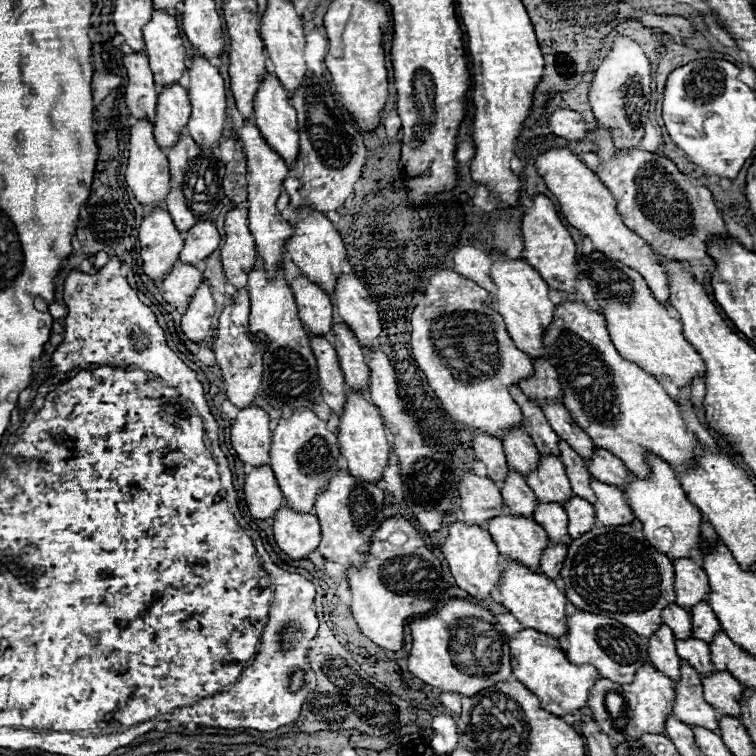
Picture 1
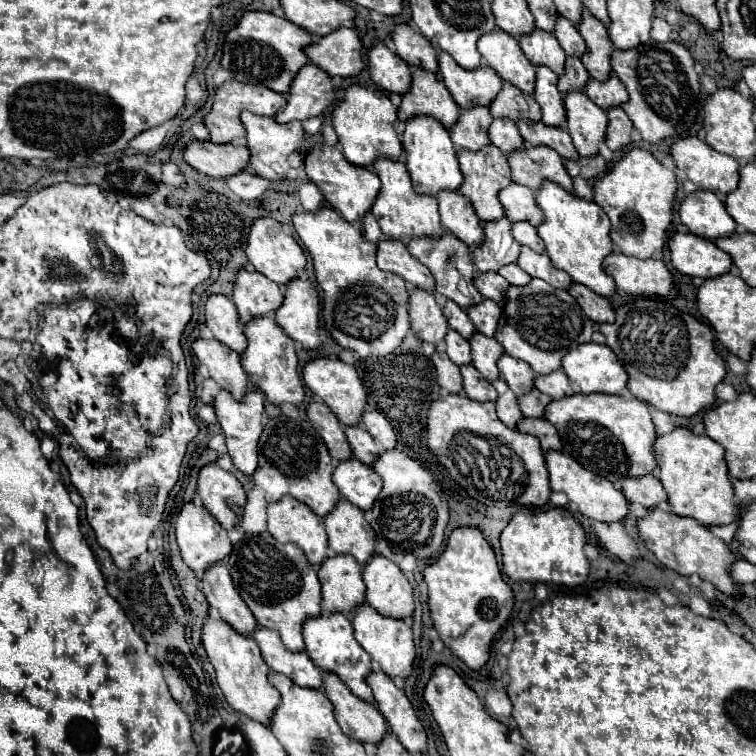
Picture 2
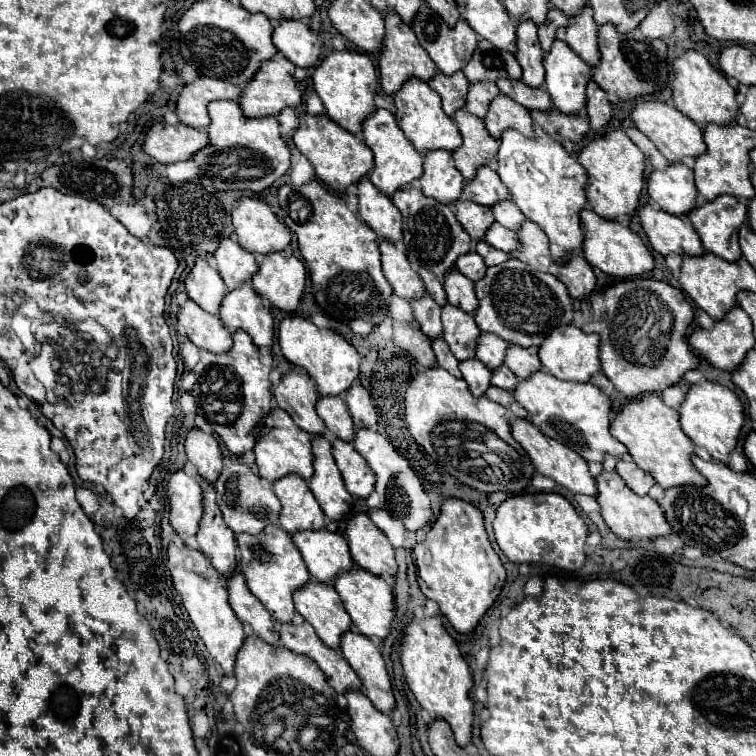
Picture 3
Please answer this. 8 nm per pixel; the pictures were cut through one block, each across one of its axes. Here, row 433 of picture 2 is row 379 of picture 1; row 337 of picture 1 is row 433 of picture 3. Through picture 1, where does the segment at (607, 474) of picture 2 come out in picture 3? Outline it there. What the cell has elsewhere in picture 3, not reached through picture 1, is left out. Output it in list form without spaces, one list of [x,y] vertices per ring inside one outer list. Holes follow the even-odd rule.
[[[538,370],[530,378],[518,382],[518,388],[514,388],[514,398],[530,412],[530,420],[538,430],[542,430],[548,438],[572,448],[584,460],[602,462],[606,454],[620,456],[626,452],[626,448],[608,432],[612,422],[610,398],[590,382],[562,382]]]

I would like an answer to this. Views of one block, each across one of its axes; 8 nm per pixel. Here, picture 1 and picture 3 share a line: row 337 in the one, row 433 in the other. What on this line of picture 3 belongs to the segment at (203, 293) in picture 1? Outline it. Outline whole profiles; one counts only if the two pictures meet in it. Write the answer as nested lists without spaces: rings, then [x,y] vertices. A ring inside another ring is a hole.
[[[190,428],[186,434],[186,454],[188,460],[198,468],[198,474],[208,480],[216,482],[218,472],[222,470],[222,452],[220,444],[212,434],[206,434],[200,428]]]

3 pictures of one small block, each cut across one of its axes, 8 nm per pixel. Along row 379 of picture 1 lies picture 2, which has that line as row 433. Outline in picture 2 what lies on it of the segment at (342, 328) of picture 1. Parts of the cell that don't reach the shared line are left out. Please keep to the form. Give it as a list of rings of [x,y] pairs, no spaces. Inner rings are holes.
[[[348,426],[348,428],[344,428],[344,432],[346,432],[354,458],[362,460],[364,464],[372,464],[378,458],[378,454],[382,452],[382,448],[374,442],[374,438],[360,426]]]

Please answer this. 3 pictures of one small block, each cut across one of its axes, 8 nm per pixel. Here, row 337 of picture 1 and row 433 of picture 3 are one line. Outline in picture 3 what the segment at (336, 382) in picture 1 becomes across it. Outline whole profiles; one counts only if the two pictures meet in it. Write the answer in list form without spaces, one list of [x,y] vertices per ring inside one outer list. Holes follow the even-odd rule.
[[[298,370],[284,374],[278,386],[272,390],[272,394],[278,408],[286,410],[302,430],[306,430],[312,436],[326,432],[322,418],[318,418],[314,410],[318,392],[314,380],[310,380],[308,374]]]

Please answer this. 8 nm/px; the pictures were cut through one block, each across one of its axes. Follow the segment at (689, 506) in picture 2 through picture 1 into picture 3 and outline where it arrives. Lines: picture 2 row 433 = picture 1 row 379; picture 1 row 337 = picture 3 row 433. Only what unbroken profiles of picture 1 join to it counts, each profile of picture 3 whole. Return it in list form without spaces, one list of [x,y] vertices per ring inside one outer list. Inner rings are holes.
[[[642,394],[632,402],[622,404],[622,408],[618,410],[616,418],[610,424],[610,434],[628,448],[632,460],[644,472],[648,472],[662,488],[678,484],[696,484],[696,486],[706,484],[706,478],[690,462],[694,446],[680,428],[678,412],[666,406],[660,394]]]

